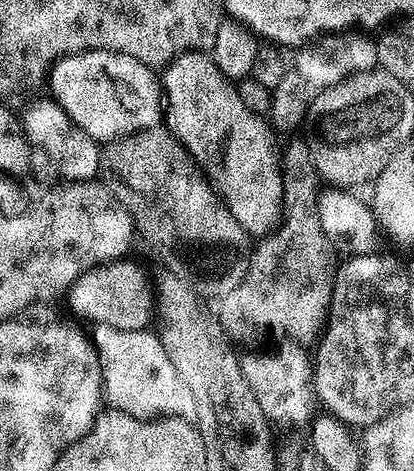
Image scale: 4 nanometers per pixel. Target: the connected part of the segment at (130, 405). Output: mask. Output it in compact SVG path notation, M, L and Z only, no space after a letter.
M111 325L96 326L91 340L101 361L103 401L110 410L146 419L154 415L185 417L194 412L191 391L179 379L179 371L171 367L171 359L163 351L160 336L144 329L120 329Z

